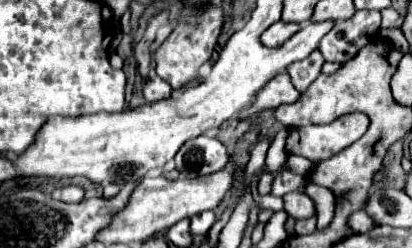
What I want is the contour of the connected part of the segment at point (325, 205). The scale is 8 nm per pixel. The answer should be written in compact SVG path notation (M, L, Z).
M308 185L306 195L310 195L316 203L316 213L318 213L318 225L316 229L322 231L330 225L330 219L334 219L334 191L322 185Z

